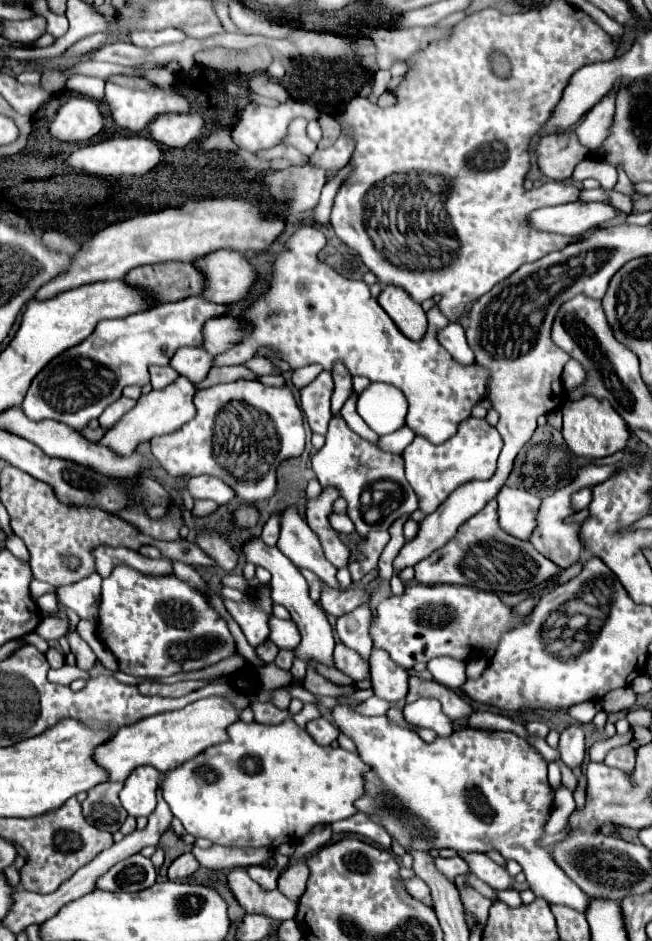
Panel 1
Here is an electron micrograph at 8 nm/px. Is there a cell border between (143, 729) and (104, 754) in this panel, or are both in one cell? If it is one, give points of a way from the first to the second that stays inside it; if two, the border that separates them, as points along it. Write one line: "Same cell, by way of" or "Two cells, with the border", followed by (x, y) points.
Same cell, by way of (128, 752)

